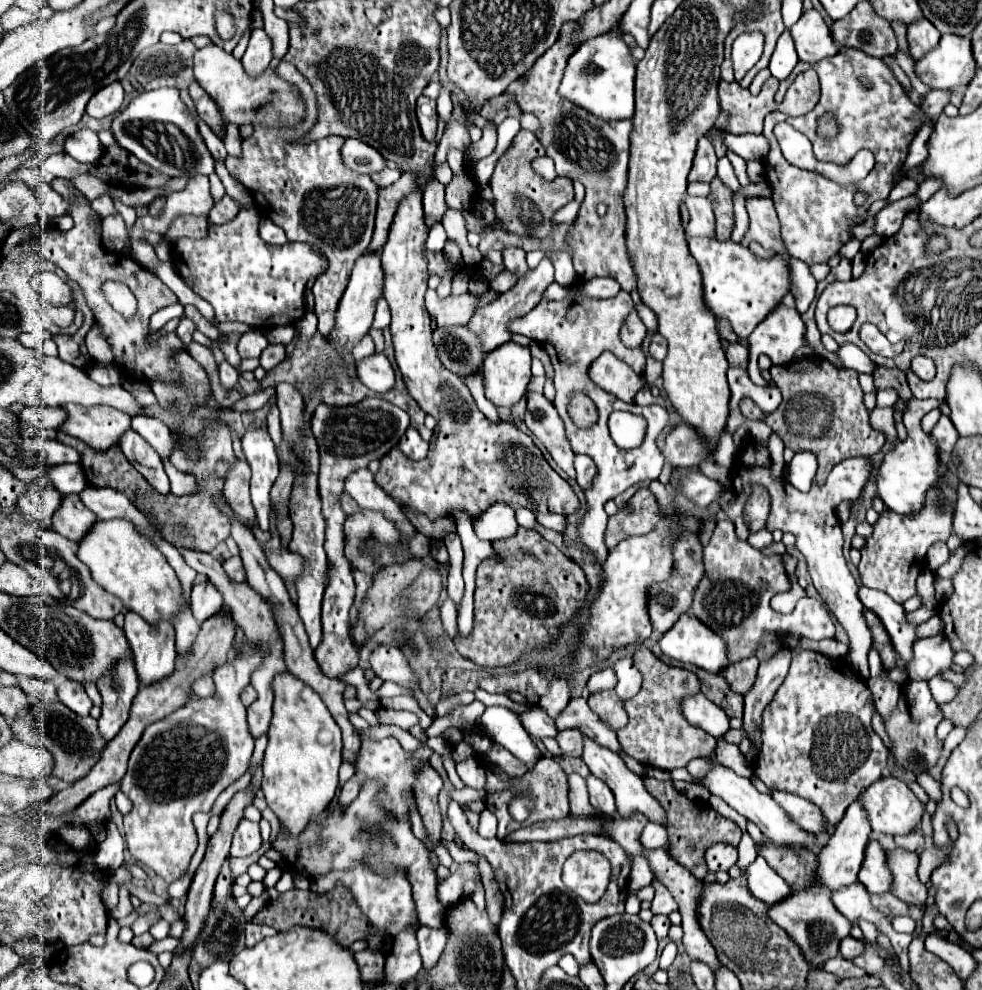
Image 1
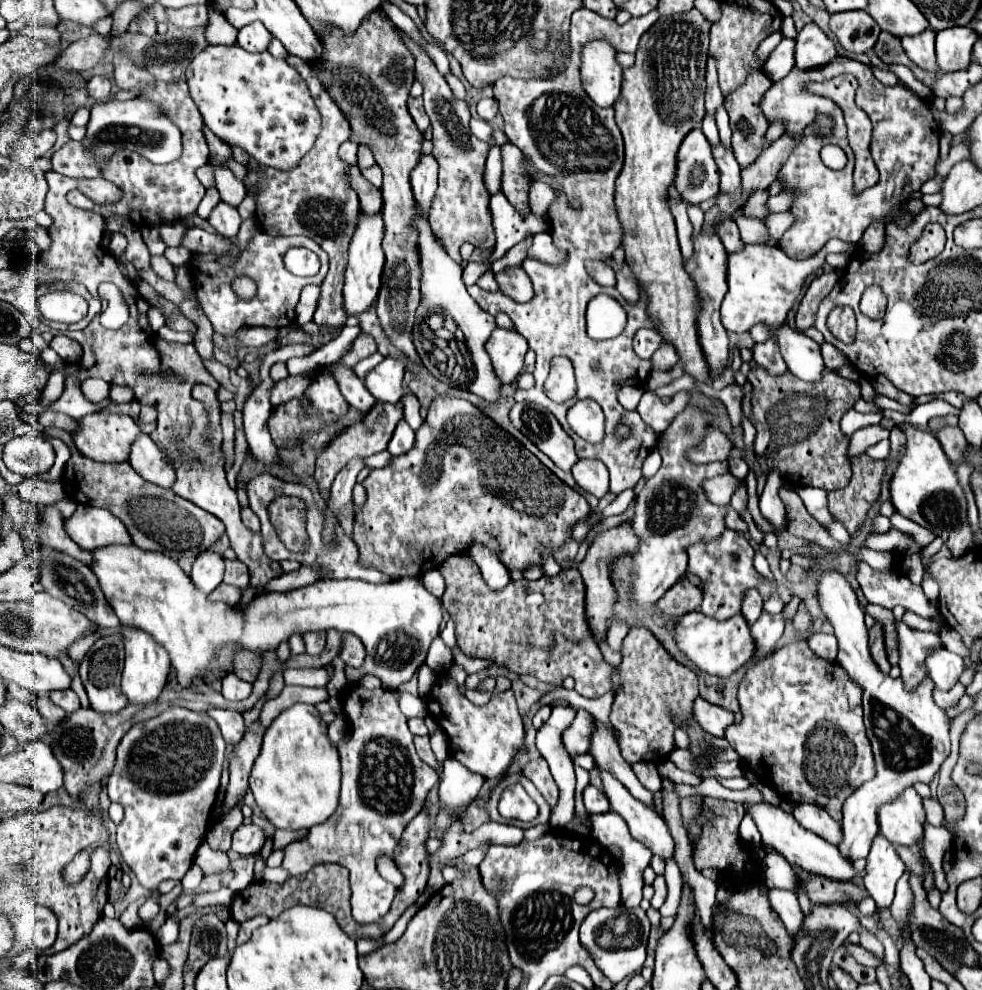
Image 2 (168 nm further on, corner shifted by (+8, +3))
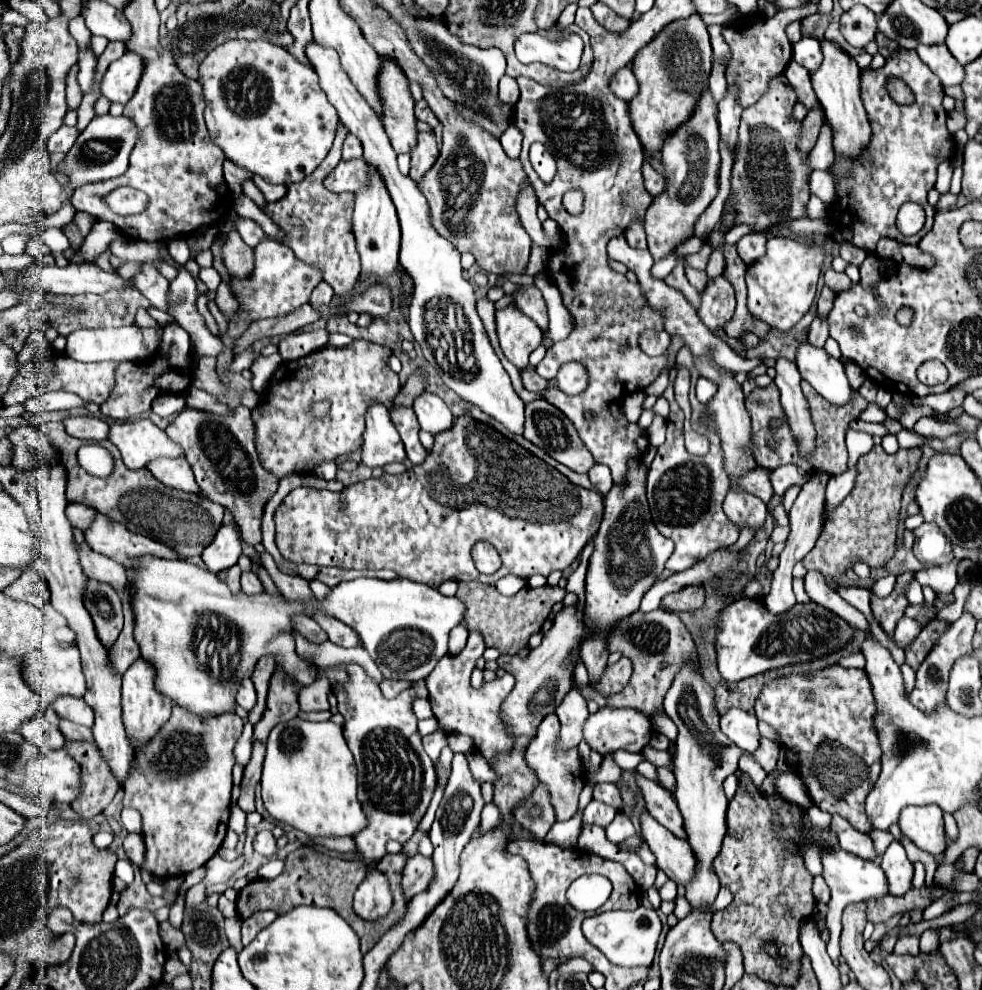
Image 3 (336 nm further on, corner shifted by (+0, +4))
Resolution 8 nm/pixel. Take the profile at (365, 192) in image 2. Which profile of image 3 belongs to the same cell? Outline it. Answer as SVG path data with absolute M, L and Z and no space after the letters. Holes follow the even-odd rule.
M364 159L340 161L324 179L324 187L330 191L358 191L364 189L368 183L370 175Z

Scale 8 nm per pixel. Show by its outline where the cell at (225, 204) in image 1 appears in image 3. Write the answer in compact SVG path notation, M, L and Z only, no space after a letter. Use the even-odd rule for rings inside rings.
M238 217L238 219L234 221L234 227L236 227L236 231L240 233L240 237L244 239L244 243L250 245L250 247L256 247L256 245L264 239L264 231L262 231L260 225L258 225L256 221L252 221L252 219Z

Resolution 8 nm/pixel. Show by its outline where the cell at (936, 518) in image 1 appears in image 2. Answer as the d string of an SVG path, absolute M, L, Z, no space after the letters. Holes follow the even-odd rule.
M862 562L856 578L870 604L878 604L890 610L900 604L922 618L932 618L936 614L936 610L926 600L922 586L912 584L898 566L886 572L876 572L866 562Z

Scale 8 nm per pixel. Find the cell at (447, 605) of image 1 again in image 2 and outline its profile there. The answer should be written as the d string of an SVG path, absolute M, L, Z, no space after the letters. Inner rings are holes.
M436 638L430 646L430 652L428 652L428 658L426 658L426 664L434 670L434 672L444 672L448 670L454 660L452 660L452 652L444 646L444 642L440 638Z

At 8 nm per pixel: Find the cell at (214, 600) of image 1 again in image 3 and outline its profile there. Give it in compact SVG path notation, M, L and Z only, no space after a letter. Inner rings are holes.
M222 525L216 539L202 551L202 561L206 563L210 573L220 573L236 565L238 557L242 555L238 529L230 525Z

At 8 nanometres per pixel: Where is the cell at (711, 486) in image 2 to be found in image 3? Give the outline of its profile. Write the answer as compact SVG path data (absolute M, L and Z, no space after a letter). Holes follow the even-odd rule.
M762 467L746 471L742 477L738 477L736 479L736 489L738 491L746 491L746 493L754 493L764 503L768 503L770 497L772 497L772 487L770 487L770 479L768 479L768 471L762 469Z

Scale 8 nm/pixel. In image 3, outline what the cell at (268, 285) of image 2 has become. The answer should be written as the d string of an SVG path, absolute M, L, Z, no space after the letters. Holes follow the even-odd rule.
M266 237L254 249L254 269L248 277L232 277L232 291L240 303L234 319L242 321L260 321L268 317L288 315L300 305L308 303L312 289L322 281L322 269L308 265L294 255L294 251L272 237Z

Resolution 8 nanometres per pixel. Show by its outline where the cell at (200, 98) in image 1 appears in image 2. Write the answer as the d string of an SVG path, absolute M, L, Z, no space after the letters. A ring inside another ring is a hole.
M204 128L208 146L210 146L210 162L212 164L226 164L232 158L232 150L228 144L224 144L222 140L218 140L218 136L214 136L208 128Z

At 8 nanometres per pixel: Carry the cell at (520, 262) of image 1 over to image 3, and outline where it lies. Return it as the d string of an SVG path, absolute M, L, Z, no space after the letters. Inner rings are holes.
M520 285L514 291L514 305L528 315L542 331L548 329L548 313L546 313L546 301L538 287L534 285Z

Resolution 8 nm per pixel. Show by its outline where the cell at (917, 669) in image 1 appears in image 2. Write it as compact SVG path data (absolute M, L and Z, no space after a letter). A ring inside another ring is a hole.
M946 648L936 650L932 656L928 656L926 664L930 670L930 678L938 690L950 690L964 672L964 660L958 654L948 652Z

